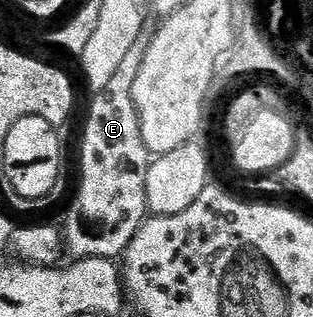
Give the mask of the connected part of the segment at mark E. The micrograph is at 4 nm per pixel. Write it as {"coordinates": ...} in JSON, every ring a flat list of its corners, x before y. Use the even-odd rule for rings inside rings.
{"coordinates":[[143,37,133,41,133,47,129,49,129,53,125,53,125,58,122,59,117,73,113,73,109,85,94,92,95,100,87,111,87,124,83,127,83,172,79,175,79,192,71,203,71,212,68,213,67,220,61,223,66,254,71,254,75,259,114,260,122,256,129,241,133,241,139,226,148,218,145,181,153,155,143,140,141,121,133,97,133,83,137,79,138,70,141,69,147,44,148,40]]}

